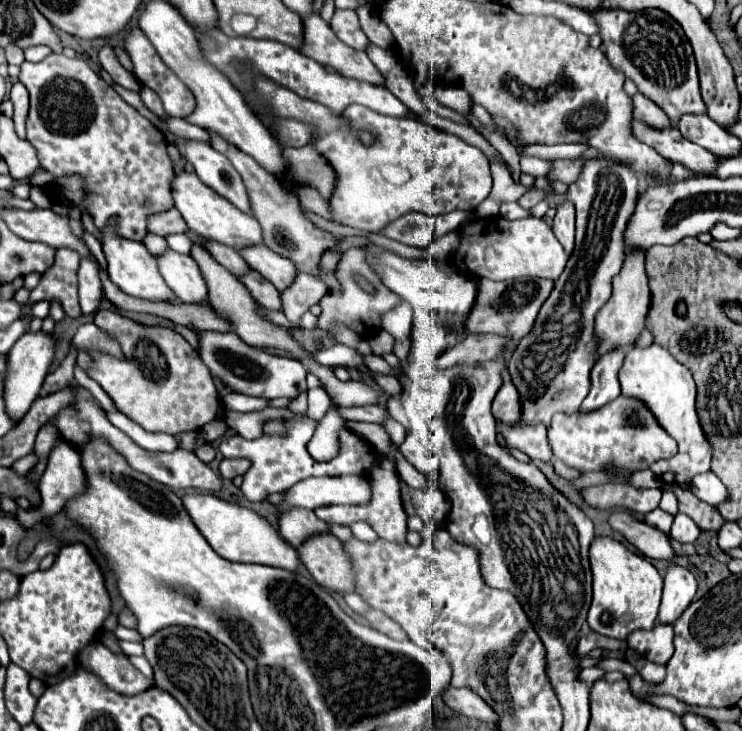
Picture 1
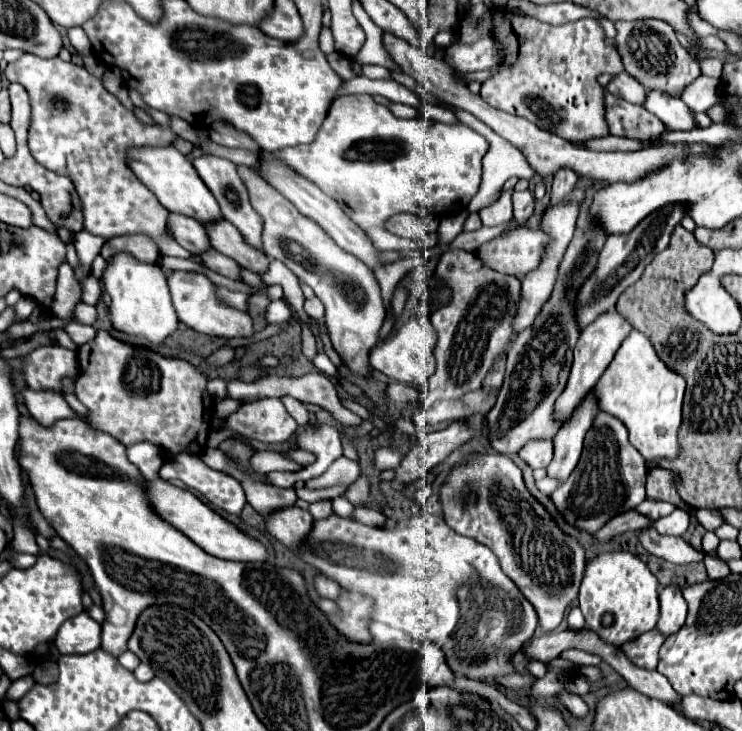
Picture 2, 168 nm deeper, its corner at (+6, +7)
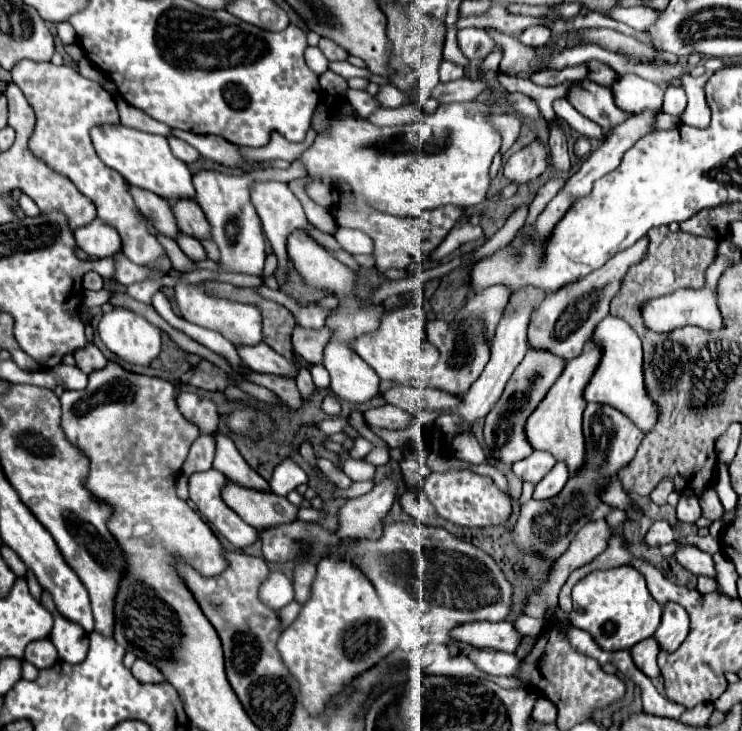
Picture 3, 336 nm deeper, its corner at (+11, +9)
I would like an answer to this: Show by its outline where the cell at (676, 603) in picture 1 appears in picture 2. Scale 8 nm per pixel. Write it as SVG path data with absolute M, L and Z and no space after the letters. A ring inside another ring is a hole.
M669 584L669 586L663 586L659 594L659 604L661 604L661 614L659 614L657 630L663 636L669 636L683 626L685 614L687 614L687 602L681 594L681 588Z

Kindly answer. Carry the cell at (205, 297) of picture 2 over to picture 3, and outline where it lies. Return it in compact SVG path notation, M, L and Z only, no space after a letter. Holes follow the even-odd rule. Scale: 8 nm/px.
M264 342L254 348L238 348L238 354L248 364L248 368L252 368L254 372L274 374L274 376L284 376L284 378L298 376L298 366L292 360L286 360L284 356L274 352Z

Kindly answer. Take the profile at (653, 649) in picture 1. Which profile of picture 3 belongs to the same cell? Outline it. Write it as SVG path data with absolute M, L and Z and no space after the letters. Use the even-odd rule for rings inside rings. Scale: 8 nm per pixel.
M654 638L642 640L642 642L636 644L636 648L632 648L630 652L632 652L634 664L636 664L648 678L658 678L658 676L660 676L660 668L658 668L658 664L656 664L660 646L658 646L658 642L656 642Z

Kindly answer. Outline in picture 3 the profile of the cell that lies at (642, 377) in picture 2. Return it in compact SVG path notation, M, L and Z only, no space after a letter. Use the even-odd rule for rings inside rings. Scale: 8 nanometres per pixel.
M608 314L594 330L592 338L596 340L596 344L602 350L598 368L594 370L590 382L584 388L584 400L586 402L602 402L602 404L610 404L614 408L618 408L620 412L624 412L626 416L630 416L630 420L642 430L642 432L650 432L652 424L656 424L656 404L652 402L652 398L646 394L644 388L644 376L642 376L642 344L640 338L636 336L636 332L632 332L632 328L628 324L624 324L624 320Z

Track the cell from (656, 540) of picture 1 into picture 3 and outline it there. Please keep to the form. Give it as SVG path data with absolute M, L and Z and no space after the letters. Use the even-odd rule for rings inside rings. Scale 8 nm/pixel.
M694 546L680 548L676 554L676 560L694 576L708 576L716 580L716 570L714 570L714 560L710 554L696 550Z

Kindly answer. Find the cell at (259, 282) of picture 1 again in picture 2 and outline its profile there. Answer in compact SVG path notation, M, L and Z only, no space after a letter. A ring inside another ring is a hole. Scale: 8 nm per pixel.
M209 250L209 252L201 254L201 258L203 258L203 262L205 262L205 266L207 266L209 270L219 272L219 274L231 278L231 280L243 282L243 278L241 278L241 266L239 266L233 258L223 256L223 254L219 254L217 250Z

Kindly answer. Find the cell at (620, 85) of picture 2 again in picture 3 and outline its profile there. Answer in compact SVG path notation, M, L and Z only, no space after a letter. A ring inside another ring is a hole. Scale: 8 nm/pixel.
M588 60L588 78L600 86L612 86L618 78L618 74L608 66L608 64L602 64L598 60Z

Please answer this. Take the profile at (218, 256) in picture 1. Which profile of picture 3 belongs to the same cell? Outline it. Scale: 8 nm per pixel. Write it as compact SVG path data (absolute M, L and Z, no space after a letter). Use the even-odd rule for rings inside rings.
M128 184L128 190L130 190L130 194L132 194L132 198L134 198L136 206L138 206L138 210L140 210L162 234L174 238L174 236L180 232L180 230L176 228L176 220L174 220L174 216L172 216L172 208L170 208L170 204L168 204L164 198L156 196L154 192L146 192L146 190L142 190L142 188L136 188L136 186L132 186L132 184Z

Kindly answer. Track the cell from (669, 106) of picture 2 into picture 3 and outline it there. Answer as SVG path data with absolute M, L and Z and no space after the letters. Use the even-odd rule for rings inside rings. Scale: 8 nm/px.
M624 74L620 76L612 86L610 86L612 94L614 94L614 102L620 110L628 112L628 114L636 114L642 112L644 108L652 108L658 110L662 106L662 96L664 90L636 74Z

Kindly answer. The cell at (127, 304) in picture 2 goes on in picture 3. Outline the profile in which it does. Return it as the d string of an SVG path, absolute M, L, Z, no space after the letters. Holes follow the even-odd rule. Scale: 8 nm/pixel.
M114 308L110 314L104 314L98 324L98 334L112 354L116 354L118 358L122 358L130 364L148 366L160 354L162 332L156 326L152 326L146 318L134 314L126 308Z

